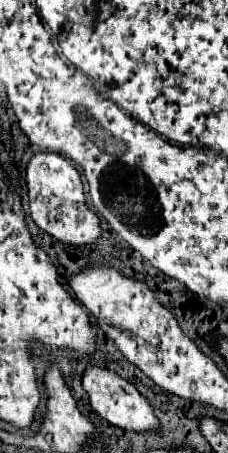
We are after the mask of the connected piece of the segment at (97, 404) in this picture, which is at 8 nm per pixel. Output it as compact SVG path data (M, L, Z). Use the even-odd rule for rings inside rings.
M88 365L82 375L82 385L84 385L84 391L88 393L92 409L108 423L118 425L122 429L130 429L130 431L146 431L146 429L158 427L158 421L152 413L150 403L140 395L140 391L132 383L128 383L114 371L100 365Z

